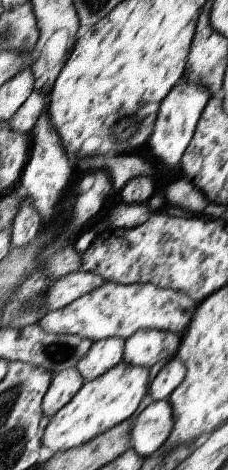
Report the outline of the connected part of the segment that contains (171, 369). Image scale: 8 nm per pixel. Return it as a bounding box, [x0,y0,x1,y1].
[148,358,186,401]

